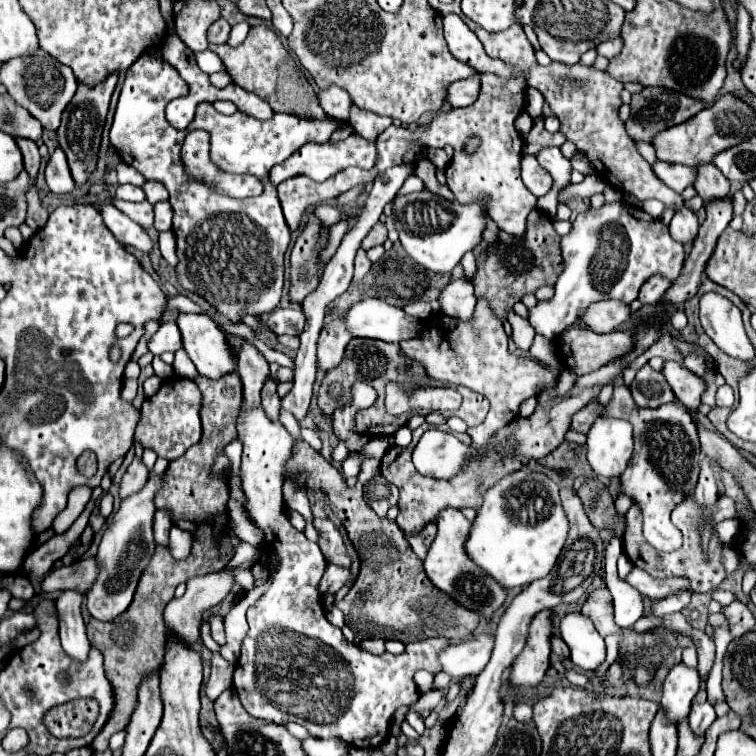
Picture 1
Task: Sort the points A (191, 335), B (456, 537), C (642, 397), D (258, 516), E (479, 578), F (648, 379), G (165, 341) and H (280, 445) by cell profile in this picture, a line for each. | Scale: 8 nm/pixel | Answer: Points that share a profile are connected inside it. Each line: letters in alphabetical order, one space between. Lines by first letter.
A
B E
C F
D H
G

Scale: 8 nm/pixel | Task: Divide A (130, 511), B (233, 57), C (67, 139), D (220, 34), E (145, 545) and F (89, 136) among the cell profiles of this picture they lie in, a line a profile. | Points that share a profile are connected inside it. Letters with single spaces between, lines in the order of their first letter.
A E
B
C F
D

